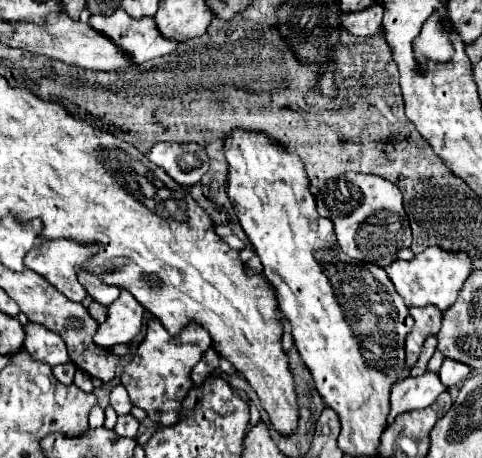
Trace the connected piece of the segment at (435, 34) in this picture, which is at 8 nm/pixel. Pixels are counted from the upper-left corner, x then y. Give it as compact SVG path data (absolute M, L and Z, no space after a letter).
M438 16L426 20L420 36L416 38L414 48L416 54L420 56L420 64L424 64L424 60L436 60L438 64L448 60L448 56L452 56L452 44L448 44L448 32L444 32Z

